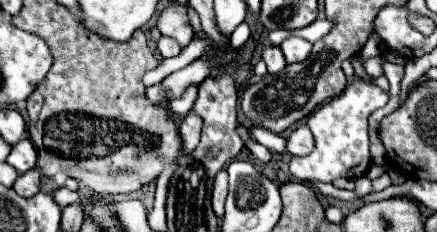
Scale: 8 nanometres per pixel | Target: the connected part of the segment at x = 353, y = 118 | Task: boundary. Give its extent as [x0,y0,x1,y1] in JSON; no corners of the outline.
[289,80,389,182]

